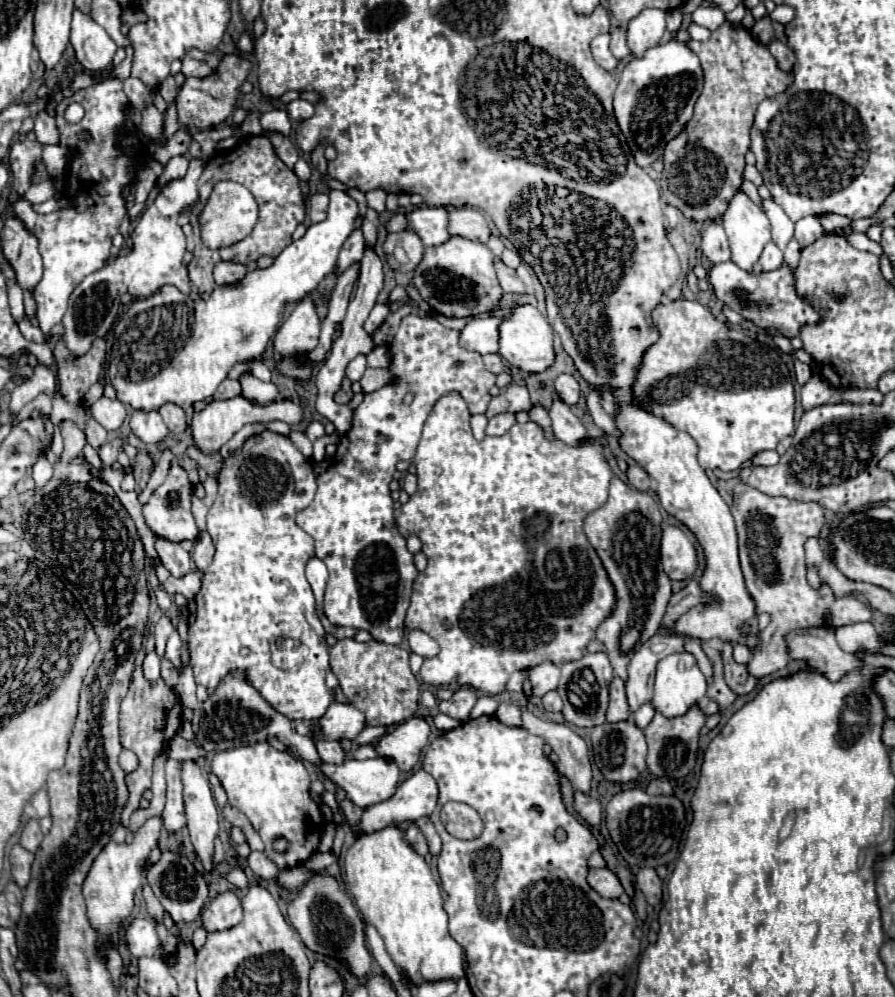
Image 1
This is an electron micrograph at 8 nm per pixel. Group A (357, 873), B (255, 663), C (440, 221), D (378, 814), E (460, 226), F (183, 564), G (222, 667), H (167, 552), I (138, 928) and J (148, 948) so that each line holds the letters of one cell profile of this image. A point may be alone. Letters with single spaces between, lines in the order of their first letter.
A
B G
C
D
E
F H
I J

